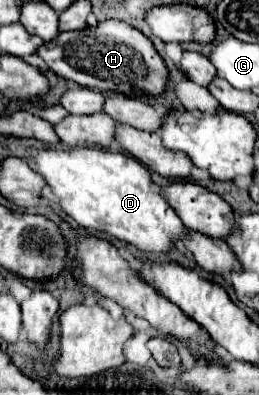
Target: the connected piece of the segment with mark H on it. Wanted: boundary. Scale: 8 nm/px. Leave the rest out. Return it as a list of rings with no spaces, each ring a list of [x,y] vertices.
[[[103,21],[95,29],[87,27],[63,33],[63,47],[57,41],[49,41],[41,45],[37,53],[55,75],[97,91],[117,91],[123,95],[143,93],[155,97],[165,91],[169,81],[169,69],[149,37],[121,21]]]

